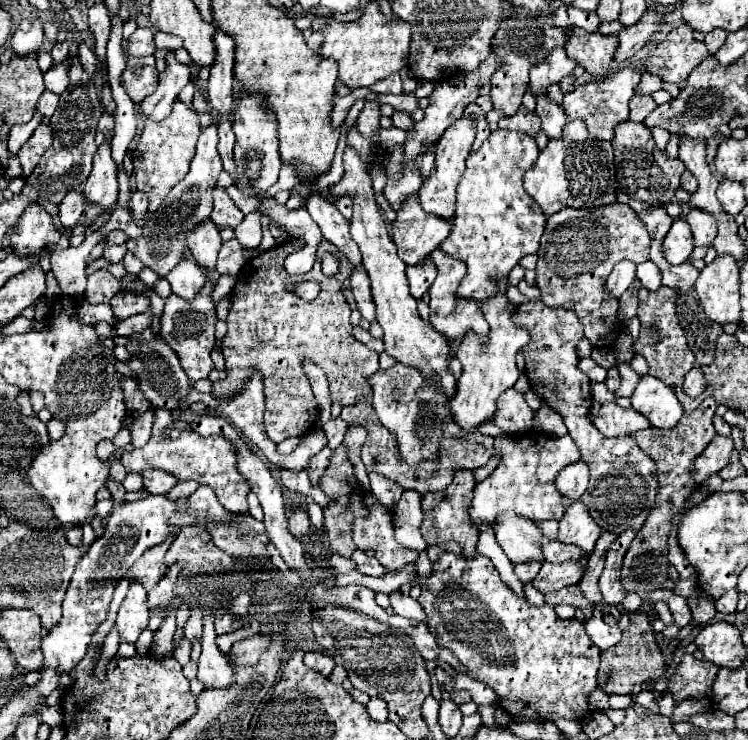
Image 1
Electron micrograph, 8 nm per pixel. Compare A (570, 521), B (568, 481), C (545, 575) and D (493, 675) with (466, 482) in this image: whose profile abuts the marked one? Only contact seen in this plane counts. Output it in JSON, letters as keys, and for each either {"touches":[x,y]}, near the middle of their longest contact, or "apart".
{"A":"apart","B":"apart","C":"apart","D":{"touches":[467,557]}}

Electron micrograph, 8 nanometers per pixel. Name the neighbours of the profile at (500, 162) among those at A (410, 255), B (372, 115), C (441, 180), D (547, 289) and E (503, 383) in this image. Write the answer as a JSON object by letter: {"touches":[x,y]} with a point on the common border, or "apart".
{"A":{"touches":[446,236]},"B":"apart","C":{"touches":[457,185]},"D":{"touches":[541,235]},"E":{"touches":[496,287]}}

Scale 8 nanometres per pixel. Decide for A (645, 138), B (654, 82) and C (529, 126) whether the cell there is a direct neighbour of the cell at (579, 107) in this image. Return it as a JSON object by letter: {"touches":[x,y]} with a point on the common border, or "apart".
{"A":{"touches":[615,127]},"B":{"touches":[638,82]},"C":"apart"}

